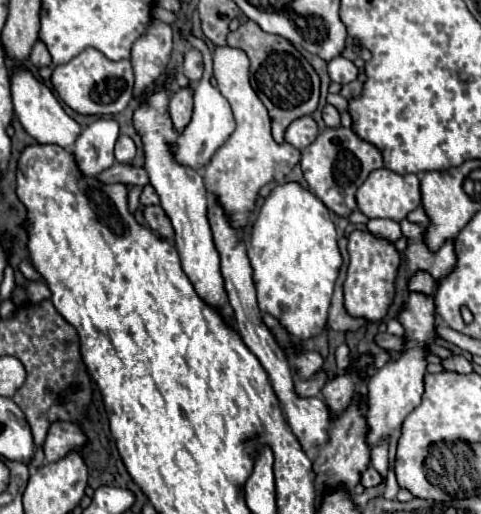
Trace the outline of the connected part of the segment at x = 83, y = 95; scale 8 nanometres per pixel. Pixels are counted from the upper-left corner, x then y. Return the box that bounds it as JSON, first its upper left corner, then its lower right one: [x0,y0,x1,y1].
[51,49,135,115]

